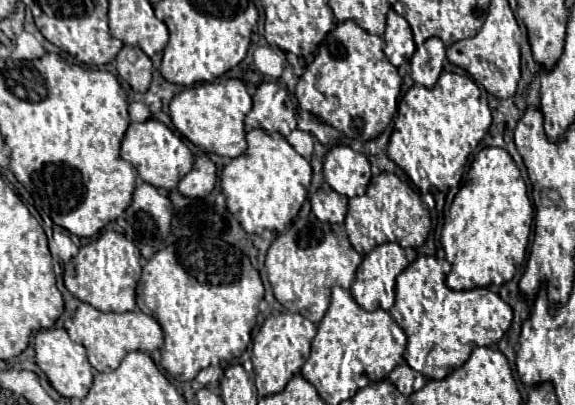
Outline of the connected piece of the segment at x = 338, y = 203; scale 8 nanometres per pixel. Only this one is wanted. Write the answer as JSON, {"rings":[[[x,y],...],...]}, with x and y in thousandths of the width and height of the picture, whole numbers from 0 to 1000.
{"rings":[[[562,457],[555,472],[548,472],[541,481],[537,496],[541,496],[541,516],[555,546],[597,556],[600,526],[603,526],[603,496],[607,496],[600,481],[590,481],[576,462]]]}

